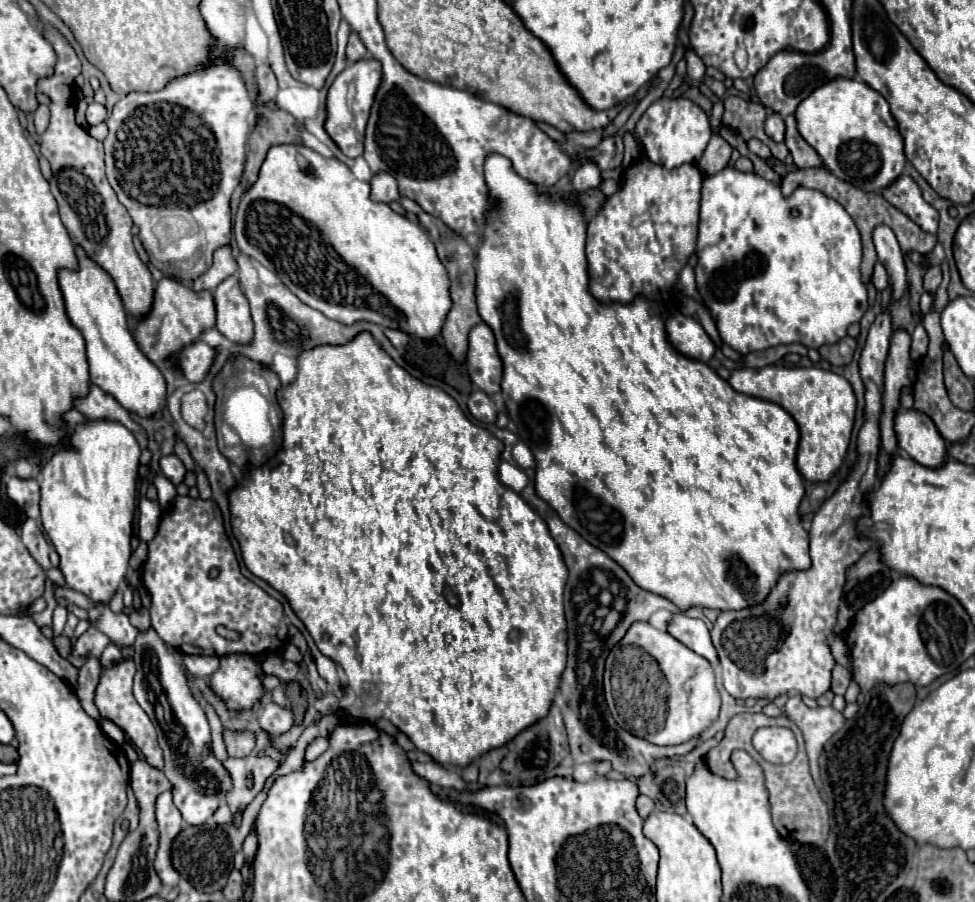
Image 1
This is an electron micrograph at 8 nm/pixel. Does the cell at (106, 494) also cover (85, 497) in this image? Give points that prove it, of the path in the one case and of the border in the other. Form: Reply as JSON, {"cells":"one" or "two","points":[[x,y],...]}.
{"cells":"one","points":[[95,496]]}

